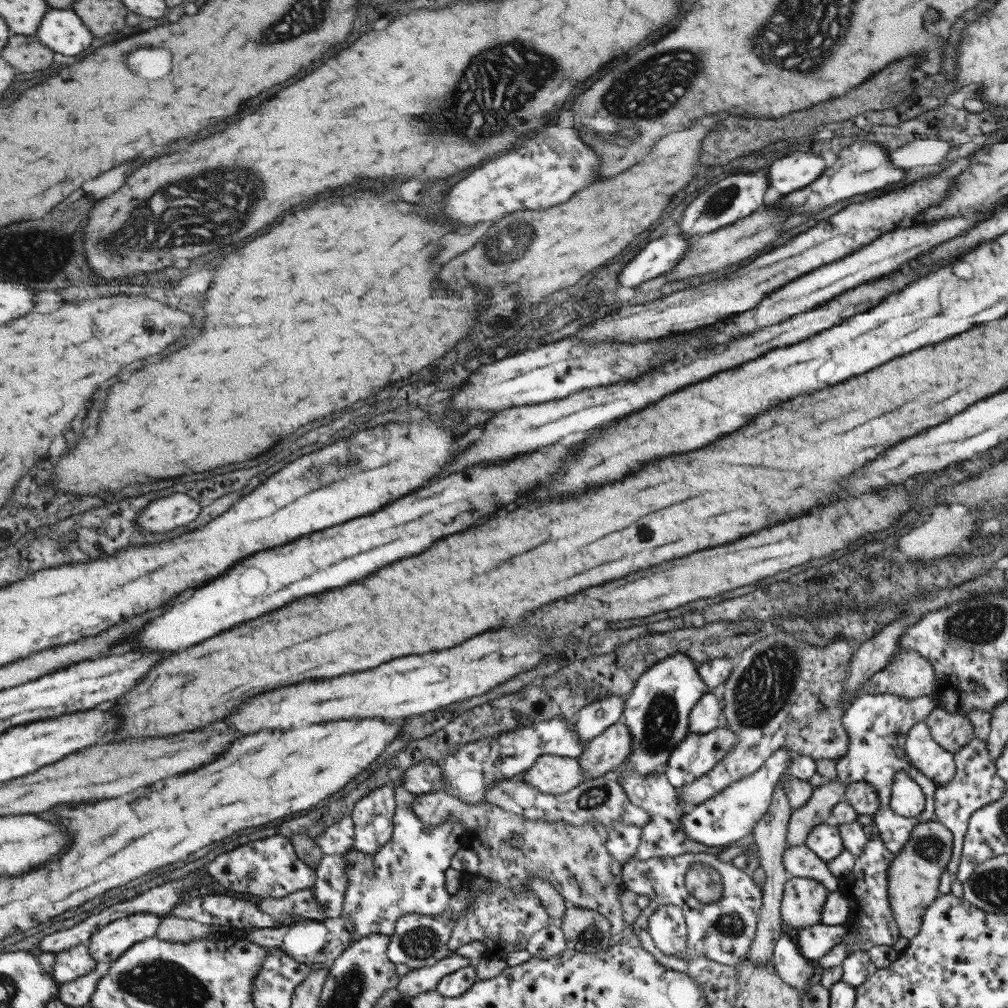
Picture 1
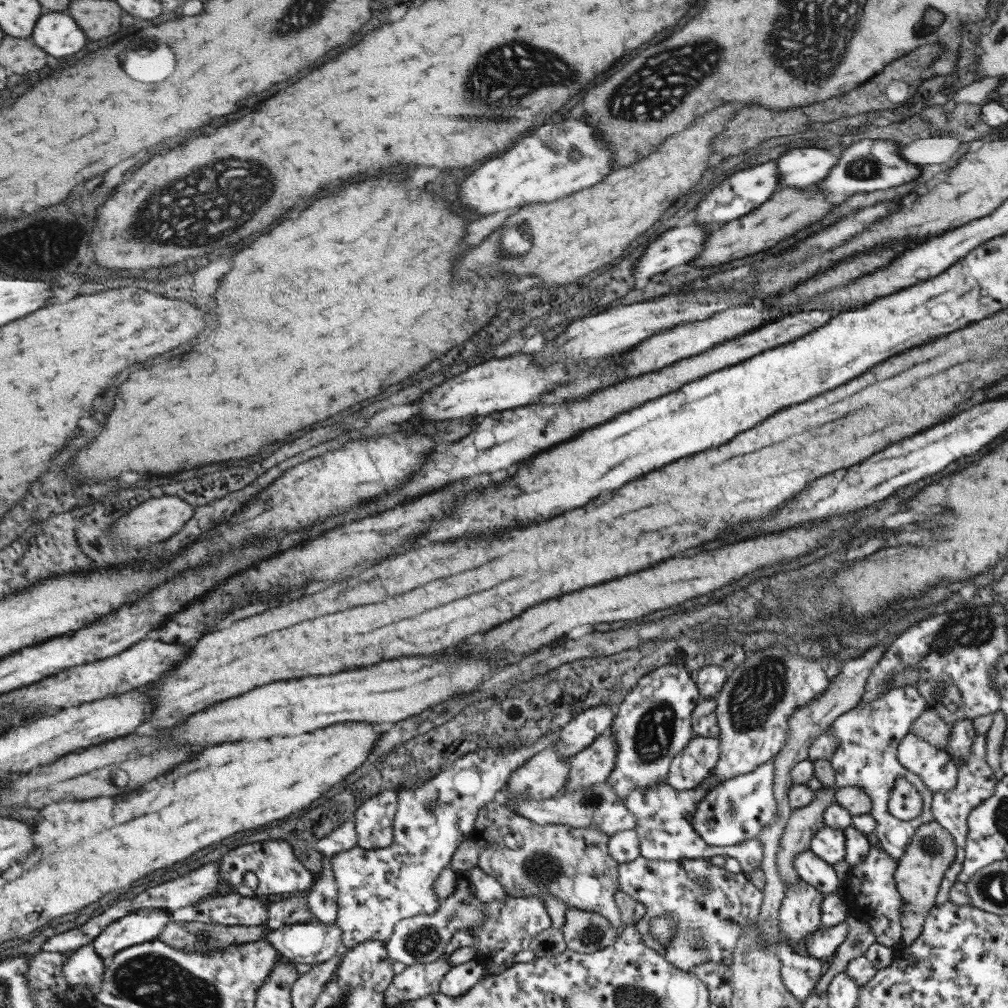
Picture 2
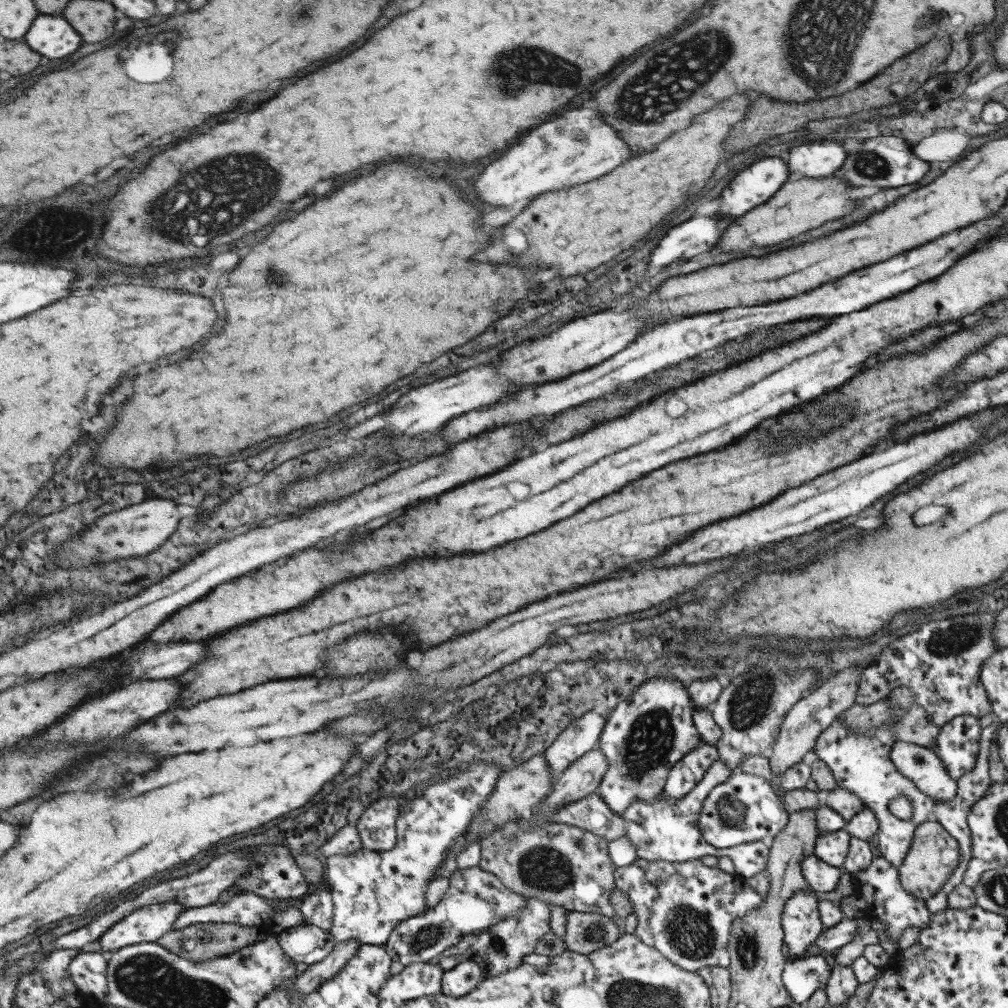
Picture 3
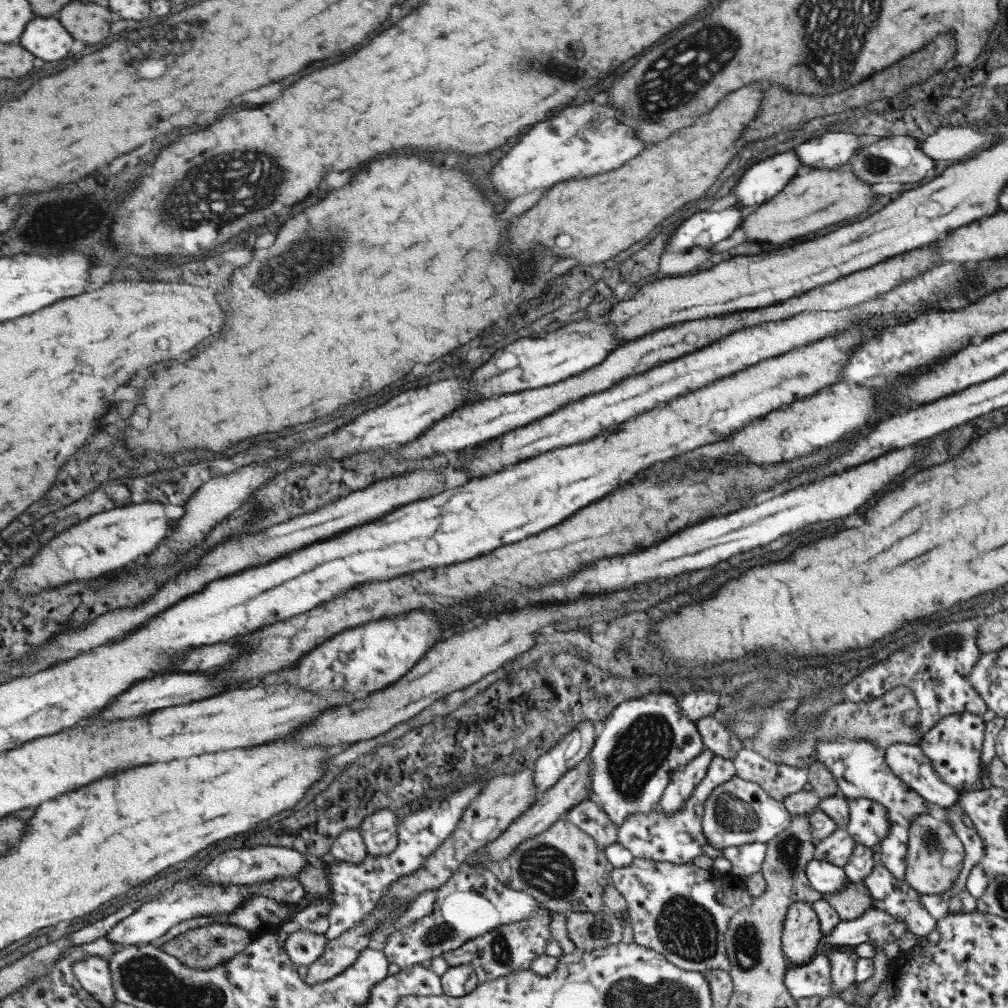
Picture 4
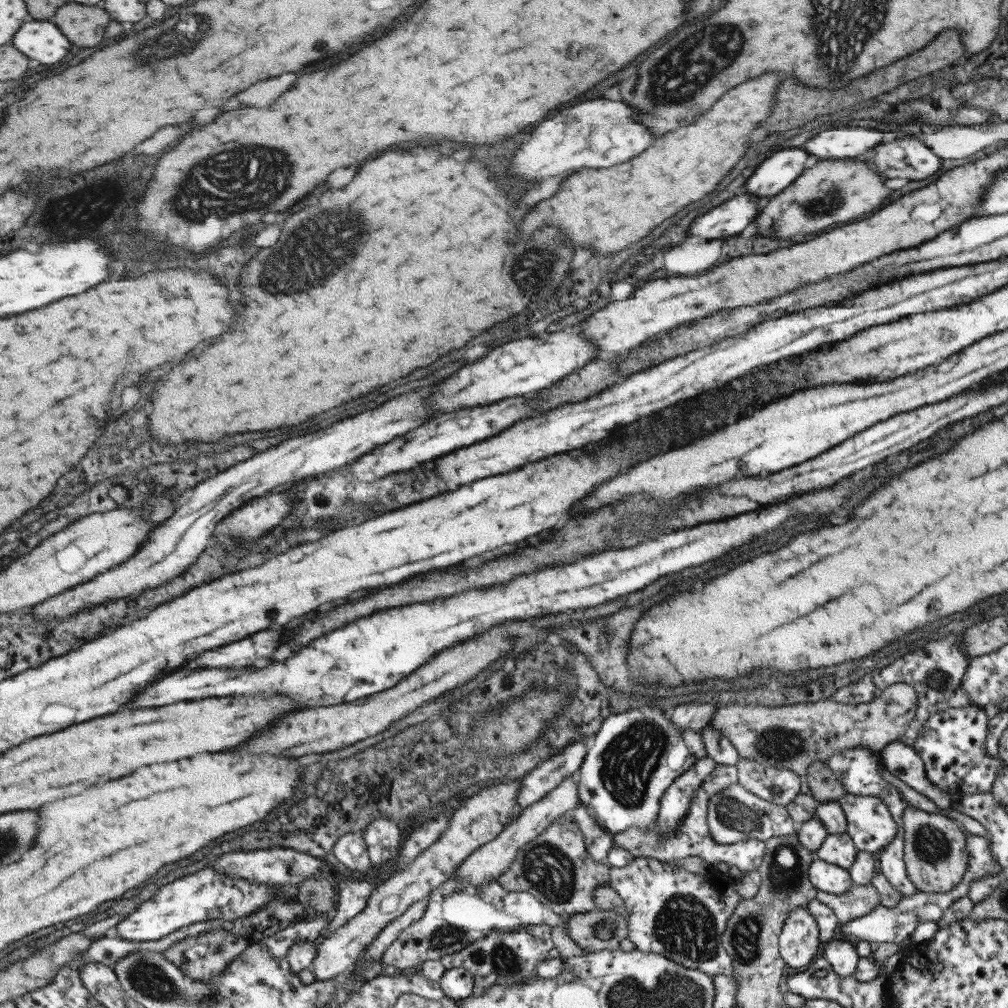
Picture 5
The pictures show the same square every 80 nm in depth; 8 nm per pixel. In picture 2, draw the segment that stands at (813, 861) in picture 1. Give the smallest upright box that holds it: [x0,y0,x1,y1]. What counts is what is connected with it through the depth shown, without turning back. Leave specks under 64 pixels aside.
[793,850,838,894]

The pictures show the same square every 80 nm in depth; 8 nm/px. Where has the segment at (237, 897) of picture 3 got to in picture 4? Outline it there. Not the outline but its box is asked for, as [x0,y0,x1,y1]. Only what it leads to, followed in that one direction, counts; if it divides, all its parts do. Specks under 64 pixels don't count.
[155,893,294,948]

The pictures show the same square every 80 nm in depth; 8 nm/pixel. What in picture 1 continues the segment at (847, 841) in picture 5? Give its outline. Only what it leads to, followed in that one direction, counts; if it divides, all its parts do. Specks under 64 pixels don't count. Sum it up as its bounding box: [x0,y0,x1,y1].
[804,821,842,863]

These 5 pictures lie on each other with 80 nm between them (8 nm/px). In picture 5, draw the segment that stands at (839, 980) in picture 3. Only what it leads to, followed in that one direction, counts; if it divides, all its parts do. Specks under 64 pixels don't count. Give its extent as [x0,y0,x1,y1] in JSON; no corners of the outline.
[822,938,859,981]

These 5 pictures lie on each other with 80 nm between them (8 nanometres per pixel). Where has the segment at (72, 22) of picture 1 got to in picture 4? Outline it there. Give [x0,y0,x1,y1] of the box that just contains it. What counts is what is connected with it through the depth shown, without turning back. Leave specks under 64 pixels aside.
[21,17,73,62]

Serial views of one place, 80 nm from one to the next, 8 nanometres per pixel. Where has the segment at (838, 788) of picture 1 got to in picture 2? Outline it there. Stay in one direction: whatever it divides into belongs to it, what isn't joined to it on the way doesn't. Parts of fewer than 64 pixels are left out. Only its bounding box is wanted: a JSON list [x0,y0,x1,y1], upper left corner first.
[775,787,834,888]

